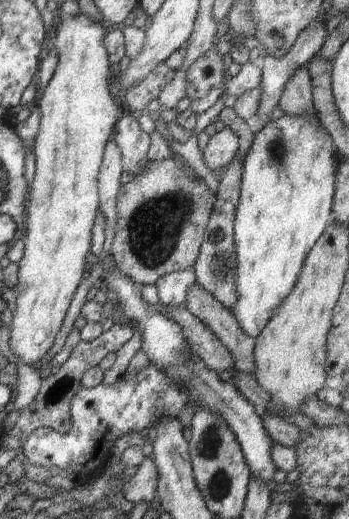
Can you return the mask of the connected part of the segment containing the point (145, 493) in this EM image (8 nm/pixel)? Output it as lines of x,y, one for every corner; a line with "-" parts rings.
146,456
129,482
123,487
121,496
134,503
150,501
156,497
158,470
151,456

